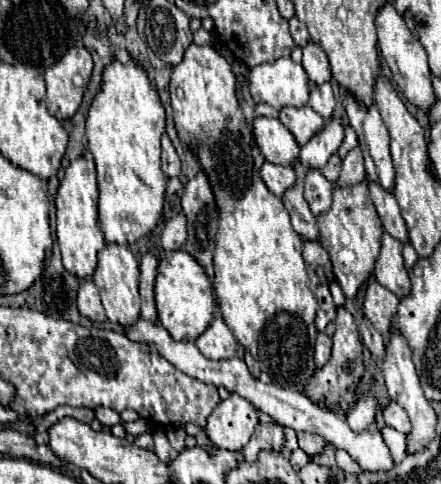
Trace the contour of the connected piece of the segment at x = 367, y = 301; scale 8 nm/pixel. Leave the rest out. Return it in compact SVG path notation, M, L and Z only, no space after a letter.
M370 281L362 305L362 315L380 331L380 335L388 335L390 321L398 311L400 299L386 287L378 285L376 281Z

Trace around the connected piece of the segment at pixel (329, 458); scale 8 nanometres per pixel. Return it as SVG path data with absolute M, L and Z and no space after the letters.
M326 443L324 449L322 449L318 455L310 457L310 459L312 459L312 463L322 465L322 467L336 467L334 455L336 455L336 447L332 447L332 443Z

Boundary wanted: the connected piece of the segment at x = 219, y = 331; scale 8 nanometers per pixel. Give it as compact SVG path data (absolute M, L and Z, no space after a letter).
M216 315L208 329L196 339L196 347L208 359L230 359L236 357L238 341L232 331L226 327L224 319Z

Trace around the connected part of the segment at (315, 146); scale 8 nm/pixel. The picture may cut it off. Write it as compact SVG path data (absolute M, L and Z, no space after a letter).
M334 117L328 119L326 125L302 147L300 151L302 165L312 169L324 167L330 155L338 151L342 141L344 141L344 123Z

